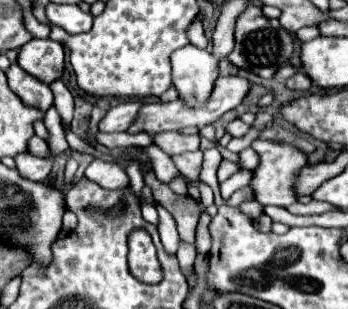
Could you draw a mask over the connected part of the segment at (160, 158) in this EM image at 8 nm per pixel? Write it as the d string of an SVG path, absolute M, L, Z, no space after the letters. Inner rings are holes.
M155 144L149 146L149 148L145 148L145 150L141 148L141 152L145 152L145 154L149 156L153 168L155 168L155 176L157 176L159 182L169 182L171 178L180 177L183 178L187 185L195 186L195 184L188 182L188 180L177 170L175 164L173 164L173 160L171 160L163 150L159 150Z

